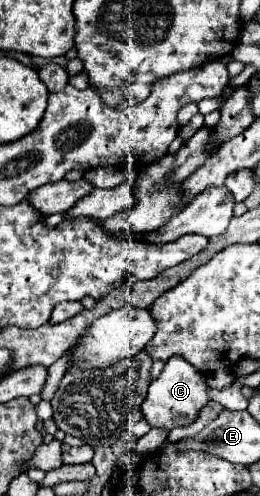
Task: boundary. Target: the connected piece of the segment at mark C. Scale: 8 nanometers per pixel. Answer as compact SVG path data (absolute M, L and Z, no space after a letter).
M172 356L170 362L166 362L162 374L150 384L148 388L148 396L142 402L140 410L144 420L152 426L152 428L162 428L166 432L170 432L176 426L188 426L192 424L200 410L210 402L208 396L208 384L206 384L206 376L198 370L194 370L194 366L186 364L184 358Z

